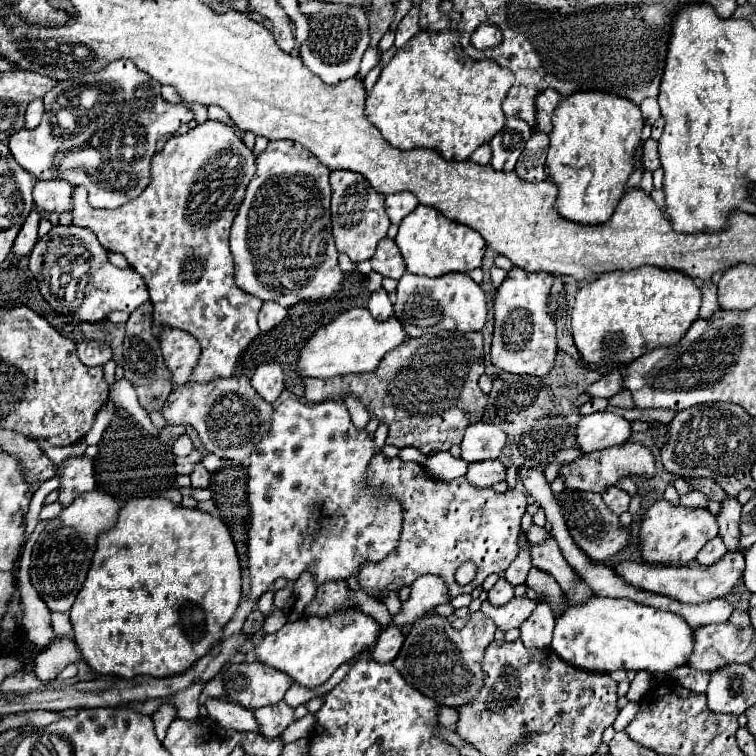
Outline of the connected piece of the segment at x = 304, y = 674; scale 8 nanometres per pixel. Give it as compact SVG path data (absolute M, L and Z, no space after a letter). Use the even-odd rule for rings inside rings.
M361 611L335 613L325 619L303 617L297 621L287 621L277 633L267 633L261 643L255 645L253 653L255 659L263 665L287 673L293 683L299 683L307 689L317 689L333 675L341 663L373 645L379 633L381 627L375 623L375 619Z

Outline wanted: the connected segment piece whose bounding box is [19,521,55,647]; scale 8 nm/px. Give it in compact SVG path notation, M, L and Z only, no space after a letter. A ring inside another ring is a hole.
M41 521L30 535L23 549L19 567L20 602L21 607L23 607L23 617L21 617L23 625L21 625L21 629L23 629L25 637L27 637L31 643L35 643L37 647L43 647L49 639L55 637L53 627L51 627L51 611L49 611L47 605L39 599L37 591L35 591L33 585L31 585L30 577L33 546L43 529L45 529L45 525L47 525L47 521Z

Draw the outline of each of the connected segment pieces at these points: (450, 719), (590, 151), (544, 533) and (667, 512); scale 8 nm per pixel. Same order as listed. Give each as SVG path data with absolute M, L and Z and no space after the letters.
M442 705L438 708L437 719L443 726L455 731L458 713L456 709Z
M573 93L573 97L561 97L551 123L547 167L551 181L559 187L555 209L569 221L605 223L633 173L633 157L643 129L641 109L633 101L625 101L625 97L613 97L613 93Z
M531 525L529 531L527 531L527 539L529 539L531 543L541 543L541 541L545 541L549 535L551 535L551 533L549 533L545 527L537 527L537 525Z
M667 499L655 501L643 515L637 547L641 557L653 565L689 565L707 541L717 535L717 521L709 509L673 505Z

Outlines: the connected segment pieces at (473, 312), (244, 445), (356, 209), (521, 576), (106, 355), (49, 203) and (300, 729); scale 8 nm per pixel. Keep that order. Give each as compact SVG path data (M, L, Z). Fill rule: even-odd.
M405 273L397 287L395 317L403 323L409 337L439 331L481 331L487 321L487 299L481 285L465 273L445 273L445 277L437 279Z
M235 375L223 379L217 377L217 381L209 381L205 385L179 385L165 401L161 415L169 425L191 425L199 433L199 439L209 453L225 461L243 463L257 447L257 441L269 433L273 405L269 405L263 397L257 397L257 391L251 387L247 377Z
M331 171L331 189L333 237L339 253L347 253L355 265L361 261L369 261L375 253L375 245L387 235L387 227L391 225L385 213L385 195L377 193L363 175L353 171Z
M523 547L519 551L519 557L509 565L509 569L505 571L505 579L511 583L511 585L519 585L525 581L527 577L527 571L531 567L531 557L529 557L529 547Z
M83 341L77 345L77 355L79 359L89 365L89 367L97 367L97 365L103 365L107 363L111 357L113 357L113 351L109 345L103 345L99 347L97 341Z
M37 179L37 185L33 187L33 201L41 211L63 213L71 211L71 193L73 185L69 185L67 181Z
M307 713L303 719L297 719L293 721L293 725L289 725L285 729L285 733L281 733L283 741L285 743L291 743L295 739L301 739L301 737L311 737L313 735L313 713Z

